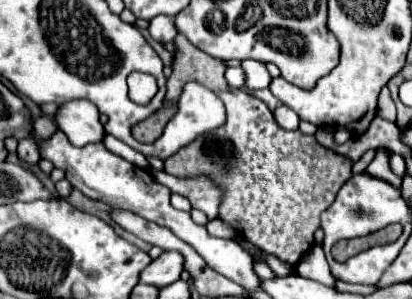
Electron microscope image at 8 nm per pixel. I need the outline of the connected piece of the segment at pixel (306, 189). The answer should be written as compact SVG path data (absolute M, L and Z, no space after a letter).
M177 35L175 45L177 45L177 53L173 63L173 75L167 79L167 97L163 105L177 107L177 99L185 83L197 81L213 89L213 93L225 103L227 121L225 125L217 127L217 131L199 135L195 143L189 143L187 147L179 149L173 157L165 159L165 171L177 177L199 177L199 175L209 177L223 191L221 205L219 205L219 217L223 221L227 221L247 241L277 255L281 261L299 263L299 259L313 247L313 235L319 229L319 215L335 201L337 191L351 177L351 165L353 165L351 159L337 155L335 151L319 145L315 137L303 135L299 131L281 129L275 123L273 113L267 109L267 105L261 99L227 85L223 77L225 73L223 61L217 61L207 53L203 53L201 49L193 47L183 35Z

